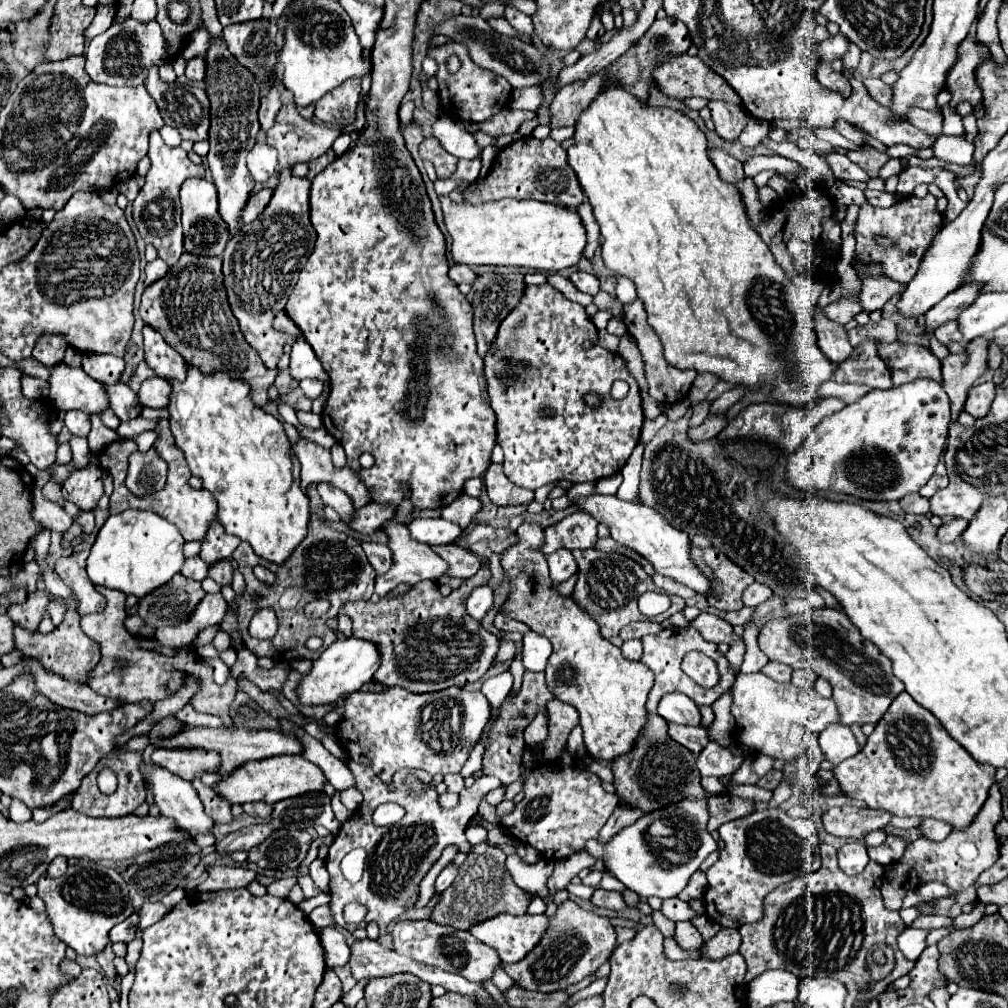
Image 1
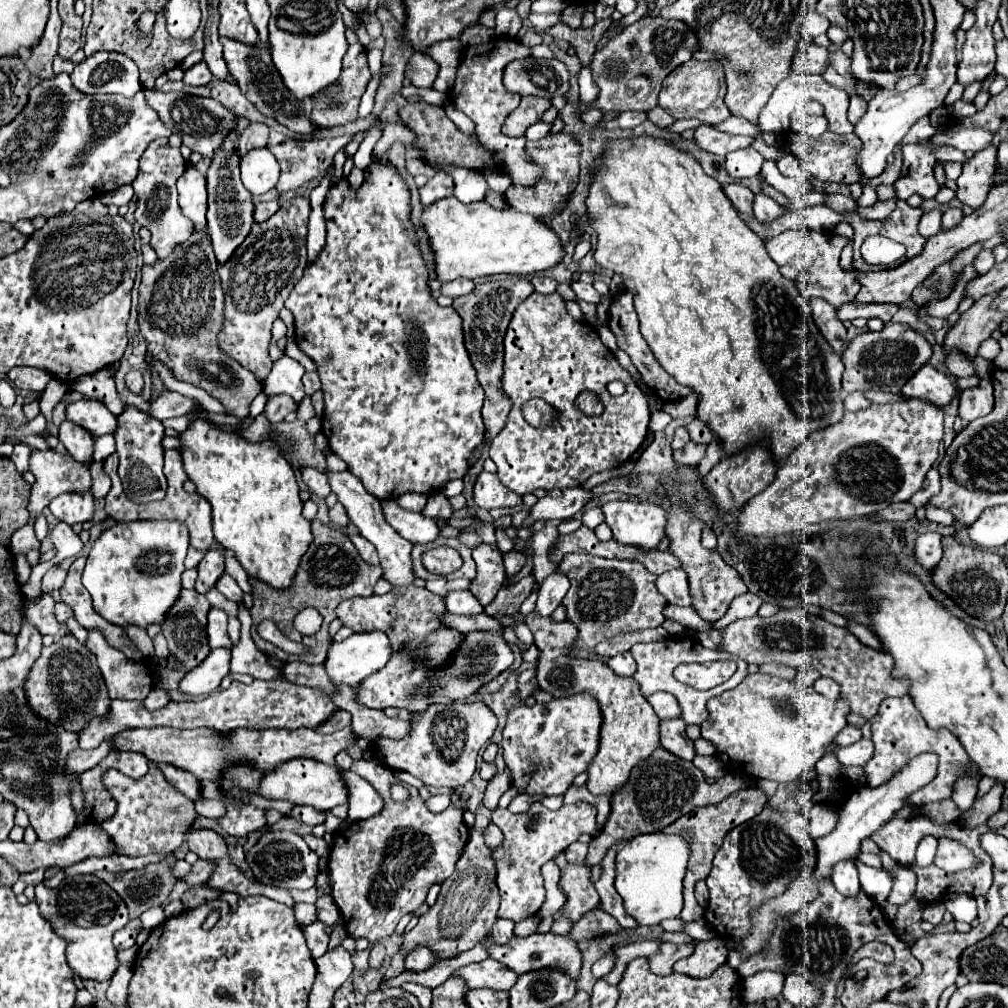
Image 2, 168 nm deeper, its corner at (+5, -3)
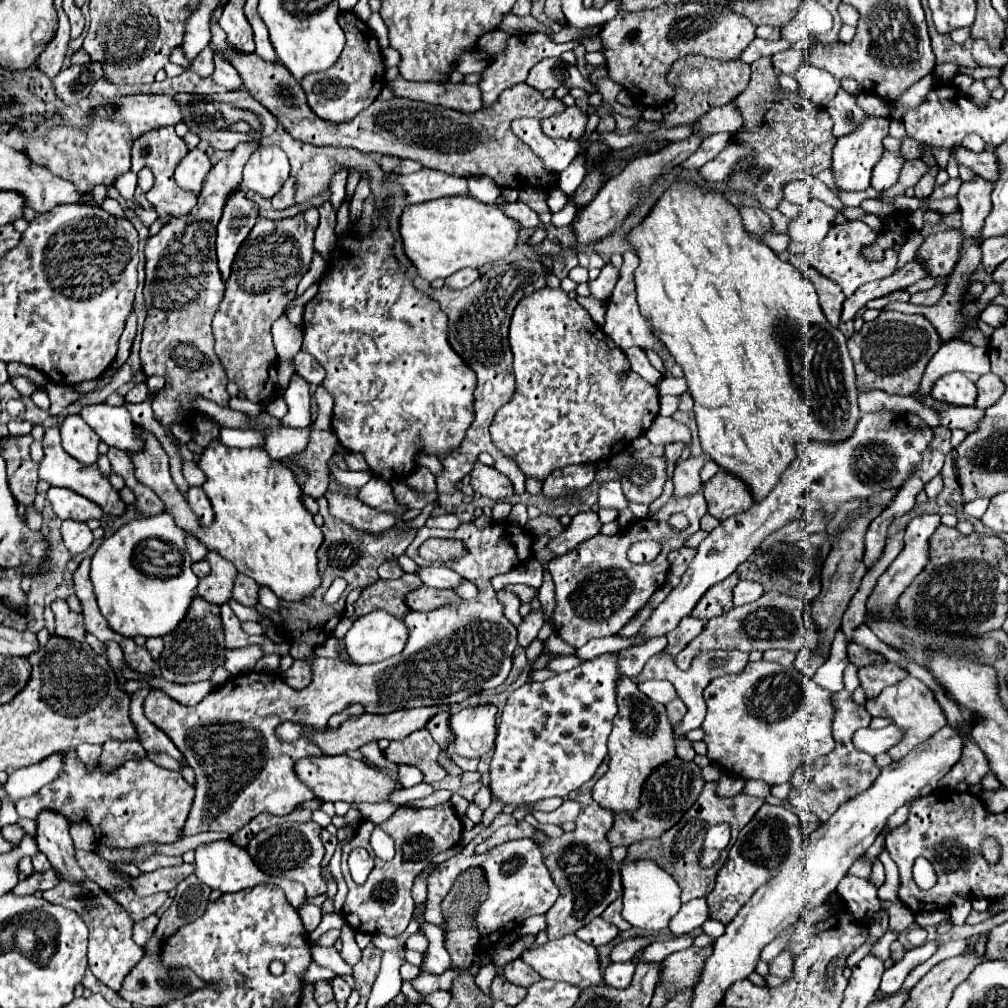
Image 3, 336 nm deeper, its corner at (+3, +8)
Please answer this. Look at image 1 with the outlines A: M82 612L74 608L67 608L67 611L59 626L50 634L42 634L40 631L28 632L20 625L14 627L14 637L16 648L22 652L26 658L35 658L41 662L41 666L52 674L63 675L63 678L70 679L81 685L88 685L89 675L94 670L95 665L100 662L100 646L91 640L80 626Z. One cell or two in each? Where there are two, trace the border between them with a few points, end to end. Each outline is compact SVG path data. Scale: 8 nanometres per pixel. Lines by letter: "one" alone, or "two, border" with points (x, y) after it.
A: one

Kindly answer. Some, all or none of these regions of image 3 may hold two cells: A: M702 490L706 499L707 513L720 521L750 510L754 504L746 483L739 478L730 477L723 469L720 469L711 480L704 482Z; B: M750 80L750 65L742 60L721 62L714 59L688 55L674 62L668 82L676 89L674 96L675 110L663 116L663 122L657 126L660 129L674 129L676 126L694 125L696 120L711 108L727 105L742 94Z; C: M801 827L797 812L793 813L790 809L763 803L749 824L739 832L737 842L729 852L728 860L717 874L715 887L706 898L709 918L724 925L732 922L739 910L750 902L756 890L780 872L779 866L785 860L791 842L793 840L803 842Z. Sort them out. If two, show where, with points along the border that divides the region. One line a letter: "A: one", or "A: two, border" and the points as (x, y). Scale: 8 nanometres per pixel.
A: one
B: one
C: one

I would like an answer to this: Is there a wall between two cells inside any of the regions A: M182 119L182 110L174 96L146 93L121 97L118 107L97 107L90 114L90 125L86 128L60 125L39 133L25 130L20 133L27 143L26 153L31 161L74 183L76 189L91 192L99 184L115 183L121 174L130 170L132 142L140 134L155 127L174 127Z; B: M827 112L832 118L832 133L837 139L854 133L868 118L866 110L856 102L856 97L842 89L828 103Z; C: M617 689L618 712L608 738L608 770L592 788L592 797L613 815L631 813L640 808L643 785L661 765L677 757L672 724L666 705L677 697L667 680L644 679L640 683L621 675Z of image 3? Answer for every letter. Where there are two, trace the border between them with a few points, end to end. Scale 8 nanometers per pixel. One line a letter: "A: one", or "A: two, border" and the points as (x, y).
A: one
B: one
C: two, border (637, 683), (637, 687), (648, 697), (665, 705)

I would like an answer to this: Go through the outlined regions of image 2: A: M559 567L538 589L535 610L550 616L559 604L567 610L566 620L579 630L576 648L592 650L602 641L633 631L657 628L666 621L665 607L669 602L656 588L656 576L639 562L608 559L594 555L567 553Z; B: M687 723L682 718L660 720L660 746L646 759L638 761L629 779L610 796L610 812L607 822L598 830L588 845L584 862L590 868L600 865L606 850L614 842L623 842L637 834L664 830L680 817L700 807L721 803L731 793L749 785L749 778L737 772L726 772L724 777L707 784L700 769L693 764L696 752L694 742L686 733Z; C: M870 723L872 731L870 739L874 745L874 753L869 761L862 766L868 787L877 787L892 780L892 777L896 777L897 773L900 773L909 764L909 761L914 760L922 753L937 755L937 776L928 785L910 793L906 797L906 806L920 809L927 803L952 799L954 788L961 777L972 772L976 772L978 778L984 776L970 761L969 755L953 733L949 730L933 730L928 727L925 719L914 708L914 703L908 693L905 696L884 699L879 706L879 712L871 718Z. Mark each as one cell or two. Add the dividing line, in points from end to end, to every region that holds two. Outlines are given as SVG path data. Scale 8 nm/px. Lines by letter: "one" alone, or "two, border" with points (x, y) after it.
A: two, border (558, 567), (569, 582), (568, 588), (561, 599), (562, 603)
B: two, border (660, 746), (662, 745), (674, 754), (692, 762)
C: one

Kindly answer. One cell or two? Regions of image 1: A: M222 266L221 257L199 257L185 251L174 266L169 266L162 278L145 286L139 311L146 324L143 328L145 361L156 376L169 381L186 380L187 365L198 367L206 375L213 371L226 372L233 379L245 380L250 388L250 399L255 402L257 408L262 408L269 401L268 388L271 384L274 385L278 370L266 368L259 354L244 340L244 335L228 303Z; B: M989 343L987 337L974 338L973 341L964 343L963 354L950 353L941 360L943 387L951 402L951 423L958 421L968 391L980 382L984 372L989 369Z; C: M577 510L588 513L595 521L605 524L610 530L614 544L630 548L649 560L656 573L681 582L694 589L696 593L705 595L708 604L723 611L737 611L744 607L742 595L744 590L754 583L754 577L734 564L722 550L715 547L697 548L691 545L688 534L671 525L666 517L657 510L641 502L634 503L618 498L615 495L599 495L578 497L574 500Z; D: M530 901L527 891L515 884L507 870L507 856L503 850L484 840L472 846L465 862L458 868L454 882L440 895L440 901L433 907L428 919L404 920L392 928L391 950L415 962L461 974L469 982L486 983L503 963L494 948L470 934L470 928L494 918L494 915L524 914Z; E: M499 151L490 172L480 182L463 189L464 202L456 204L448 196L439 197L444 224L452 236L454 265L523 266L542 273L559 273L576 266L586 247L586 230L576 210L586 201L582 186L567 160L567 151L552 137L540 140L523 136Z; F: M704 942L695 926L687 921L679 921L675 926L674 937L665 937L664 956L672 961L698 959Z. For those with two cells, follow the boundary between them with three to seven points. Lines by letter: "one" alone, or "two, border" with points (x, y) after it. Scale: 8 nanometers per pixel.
A: two, border (145, 326), (149, 325), (155, 329), (187, 364)
B: one
C: two, border (691, 545), (689, 547), (690, 559), (709, 582), (710, 590), (705, 595)
D: two, border (427, 919), (435, 923), (447, 924), (457, 929), (468, 931)
E: two, border (465, 200), (480, 202), (501, 199), (503, 197), (515, 199), (531, 198), (575, 209)
F: two, border (674, 937), (673, 939), (683, 949), (700, 949)

